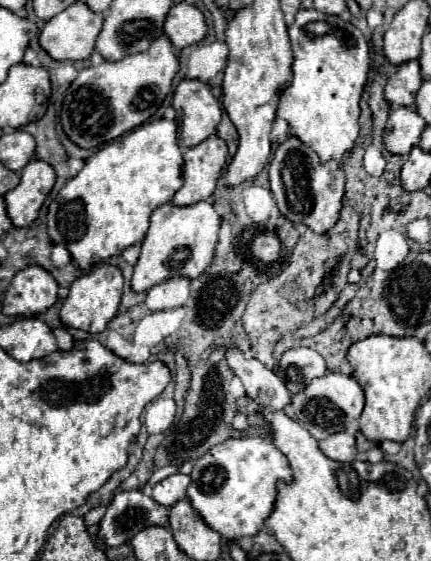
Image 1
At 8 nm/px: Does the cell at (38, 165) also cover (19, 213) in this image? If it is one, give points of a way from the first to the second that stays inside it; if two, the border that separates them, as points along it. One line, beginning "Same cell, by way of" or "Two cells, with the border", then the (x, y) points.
Same cell, by way of (17, 207)

